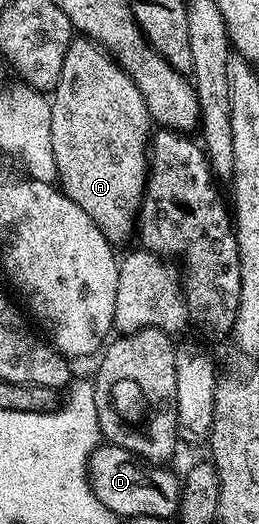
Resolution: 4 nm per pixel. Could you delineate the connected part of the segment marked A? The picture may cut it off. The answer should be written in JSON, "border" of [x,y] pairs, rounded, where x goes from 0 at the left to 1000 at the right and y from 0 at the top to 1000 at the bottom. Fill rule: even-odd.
{"border":[[[301,69],[259,90],[259,105],[243,113],[243,135],[228,143],[228,158],[197,172],[197,288],[212,288],[212,319],[220,321],[220,345],[236,366],[255,368],[274,382],[305,387],[336,410],[398,441],[398,448],[429,464],[483,460],[494,452],[510,454],[521,445],[529,426],[529,406],[544,401],[544,382],[560,378],[560,344],[575,340],[575,273],[583,256],[595,252],[598,233],[575,219],[575,206],[506,143],[467,126],[463,118],[440,115],[432,103],[409,94],[390,92],[371,78],[340,71]]]}

